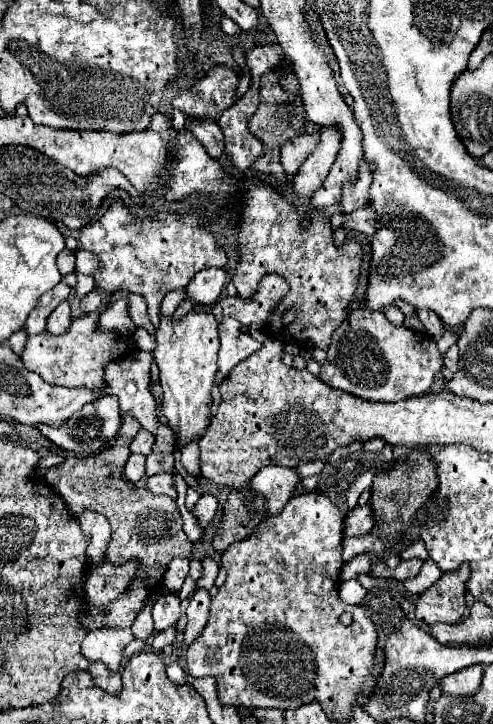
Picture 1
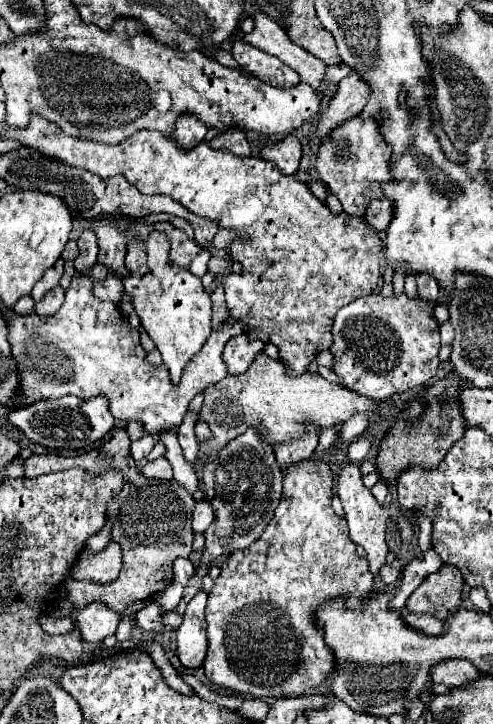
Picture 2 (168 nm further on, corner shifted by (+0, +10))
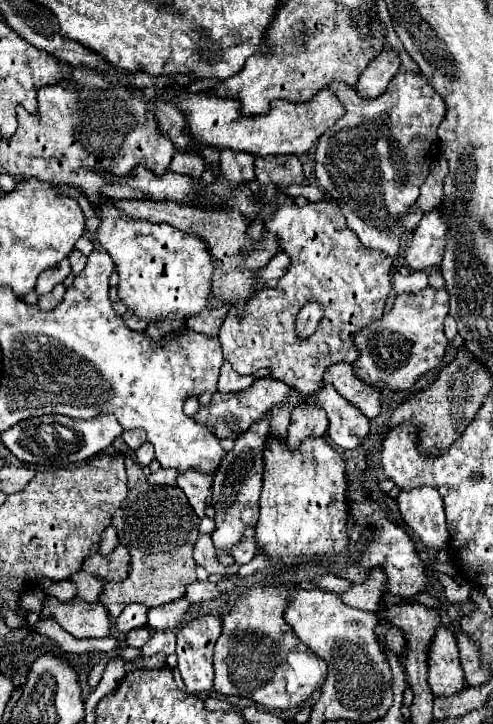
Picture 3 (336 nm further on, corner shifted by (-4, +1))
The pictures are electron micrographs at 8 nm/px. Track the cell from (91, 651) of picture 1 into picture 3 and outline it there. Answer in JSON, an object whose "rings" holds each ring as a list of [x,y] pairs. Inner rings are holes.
{"rings":[[[46,595],[44,607],[40,611],[40,619],[54,619],[60,623],[64,631],[74,635],[76,639],[82,637],[106,637],[108,635],[108,615],[102,603],[88,603],[82,599],[72,601],[58,601],[56,597]]]}

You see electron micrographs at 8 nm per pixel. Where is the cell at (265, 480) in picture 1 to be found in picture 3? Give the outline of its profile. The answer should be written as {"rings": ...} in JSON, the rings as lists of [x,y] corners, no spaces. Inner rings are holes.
{"rings":[[[308,397],[304,399],[304,403],[300,403],[300,407],[292,409],[292,419],[288,425],[288,445],[292,449],[296,449],[296,445],[302,443],[302,439],[306,437],[324,437],[328,429],[328,419],[324,409],[316,403],[310,401]]]}

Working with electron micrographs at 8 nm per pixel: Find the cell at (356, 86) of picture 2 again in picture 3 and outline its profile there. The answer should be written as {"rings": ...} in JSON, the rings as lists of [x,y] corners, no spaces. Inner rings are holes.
{"rings":[[[384,47],[378,57],[372,59],[372,63],[366,67],[366,71],[360,75],[356,83],[356,91],[364,99],[374,99],[382,95],[390,83],[390,79],[400,69],[400,55],[394,47]]]}

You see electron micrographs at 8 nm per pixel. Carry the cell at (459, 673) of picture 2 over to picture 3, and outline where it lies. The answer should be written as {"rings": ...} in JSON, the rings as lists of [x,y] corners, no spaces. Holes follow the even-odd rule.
{"rings":[[[444,625],[436,627],[436,633],[434,633],[434,637],[430,641],[430,647],[428,647],[428,659],[426,659],[428,661],[428,685],[432,687],[432,693],[436,697],[440,697],[440,695],[454,695],[460,689],[464,689],[464,671],[462,671],[460,661],[458,661],[458,647],[454,643],[440,643],[440,645],[436,645],[436,639],[456,639],[456,637]]]}

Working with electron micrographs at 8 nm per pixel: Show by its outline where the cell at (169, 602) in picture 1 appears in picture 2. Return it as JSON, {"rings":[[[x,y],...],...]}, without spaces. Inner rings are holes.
{"rings":[[[150,602],[146,608],[142,608],[136,614],[136,626],[142,630],[150,630],[150,632],[164,632],[164,622],[162,622],[162,606],[158,602]]]}

